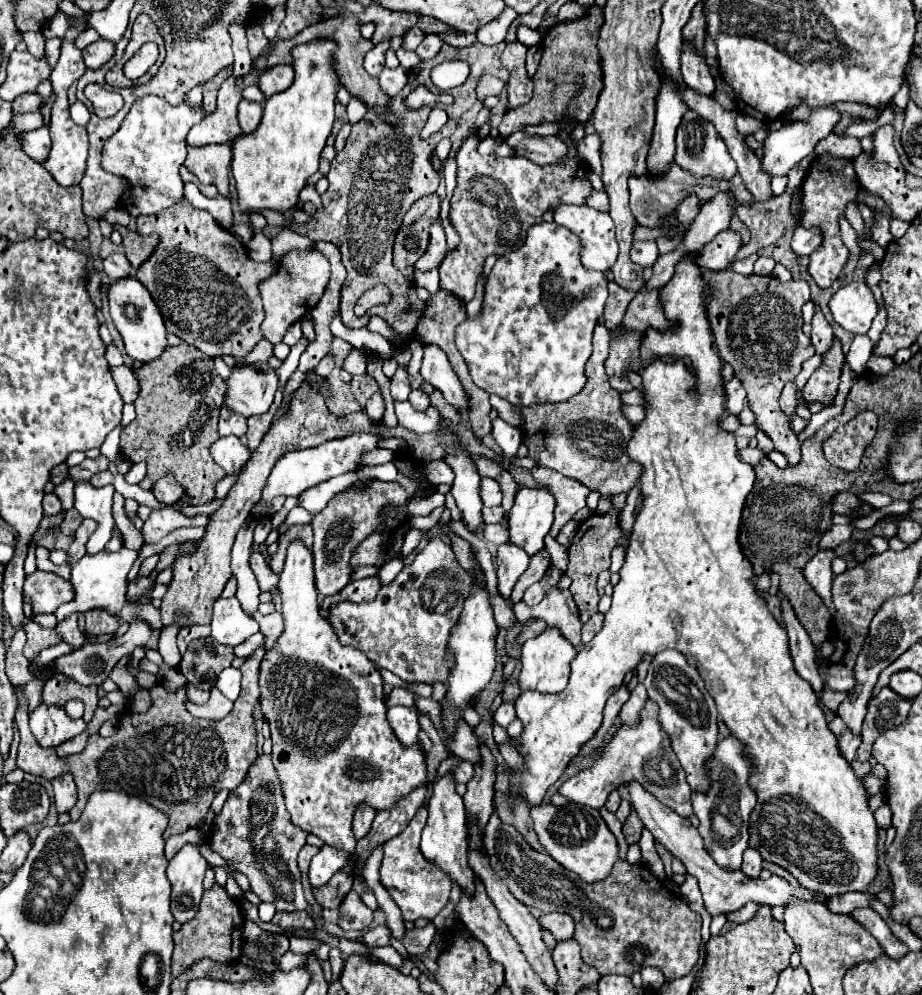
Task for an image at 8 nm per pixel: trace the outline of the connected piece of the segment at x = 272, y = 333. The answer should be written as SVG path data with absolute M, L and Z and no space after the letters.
M306 248L306 250L290 250L284 254L284 258L278 262L276 272L260 282L260 296L264 302L266 318L262 322L262 334L272 344L282 342L286 330L302 320L322 298L326 286L330 282L330 262L318 248Z

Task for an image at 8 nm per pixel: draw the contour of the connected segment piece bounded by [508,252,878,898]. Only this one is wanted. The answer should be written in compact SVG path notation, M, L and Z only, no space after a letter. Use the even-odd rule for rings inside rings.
M686 252L682 256L682 260L676 264L676 272L672 276L672 280L660 290L660 304L664 308L664 314L668 318L668 322L672 324L670 328L666 330L656 330L656 328L648 328L642 344L640 344L640 358L644 360L644 368L640 368L640 376L642 376L642 398L644 398L644 412L646 412L646 418L634 426L634 434L632 434L632 440L628 444L628 456L630 460L638 462L644 472L640 474L638 478L638 484L640 484L640 494L642 494L642 506L640 506L640 512L636 514L636 522L634 522L634 532L630 536L630 548L628 548L628 554L626 554L626 562L620 570L620 582L614 586L614 596L612 596L612 608L606 612L606 618L604 618L604 626L600 628L600 632L588 642L582 646L582 650L578 650L576 658L572 660L572 674L570 674L570 682L568 686L558 692L558 694L542 694L538 690L526 690L522 692L514 706L516 706L516 714L518 718L522 720L524 724L524 736L518 738L520 742L520 748L518 752L526 758L526 770L524 772L512 772L510 778L510 796L526 796L526 800L530 804L540 804L546 790L562 776L564 768L568 766L568 762L578 754L580 746L592 738L596 734L596 730L600 728L600 722L602 722L602 710L604 710L604 704L606 700L624 684L624 678L628 672L634 672L640 664L640 660L650 654L650 656L656 656L660 654L662 650L668 650L668 648L676 648L680 650L686 660L700 672L702 680L706 682L706 688L710 692L710 696L716 700L716 708L722 716L722 720L726 722L726 726L732 730L732 734L736 734L736 738L740 738L744 744L746 744L746 754L754 760L756 768L754 768L754 774L752 774L752 788L756 788L758 792L758 804L756 808L752 810L752 816L750 816L750 846L752 848L760 848L760 854L764 856L764 860L770 860L770 862L776 862L780 866L784 866L794 878L800 880L802 886L806 886L808 890L820 890L824 892L828 898L834 898L834 896L840 896L844 892L860 892L860 890L866 890L868 884L872 882L872 878L876 876L876 842L878 842L878 826L874 822L874 816L868 808L868 802L866 802L866 792L860 784L860 780L856 778L852 766L840 756L838 752L838 744L836 744L836 736L830 732L828 724L826 724L826 718L824 718L824 712L820 708L820 698L816 696L816 692L812 690L812 686L802 680L796 670L794 670L794 664L792 664L792 658L790 658L790 650L788 650L788 634L784 632L784 626L780 626L776 622L776 618L770 614L768 610L768 602L756 594L756 584L752 582L754 580L754 568L752 564L746 560L742 548L740 548L740 526L742 526L742 512L744 512L744 504L746 504L746 498L750 494L750 490L754 488L754 482L756 482L756 470L752 464L746 464L744 460L740 460L738 456L738 448L736 448L736 440L734 440L734 434L732 432L726 432L720 428L720 420L722 416L726 414L726 394L724 394L724 378L722 378L722 358L716 350L716 344L714 344L714 336L712 336L712 328L710 328L710 320L708 320L708 302L712 300L712 288L710 284L704 280L704 274L702 274L702 268L700 264L696 262L698 254L696 252ZM658 356L672 356L674 362L664 362L662 358ZM684 358L688 358L692 364L686 366Z

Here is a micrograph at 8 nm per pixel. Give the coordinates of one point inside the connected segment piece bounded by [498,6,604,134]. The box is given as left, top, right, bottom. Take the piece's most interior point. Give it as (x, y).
(569, 49)

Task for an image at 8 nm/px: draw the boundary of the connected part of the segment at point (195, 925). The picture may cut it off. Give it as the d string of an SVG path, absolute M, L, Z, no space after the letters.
M214 884L212 890L204 892L200 910L192 922L182 924L180 932L174 932L174 954L172 954L172 976L176 978L188 966L192 966L200 958L212 958L216 962L236 962L242 956L242 912L236 900L232 900L224 888Z

